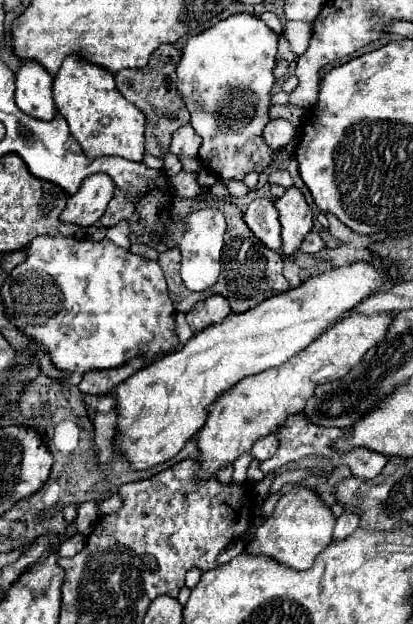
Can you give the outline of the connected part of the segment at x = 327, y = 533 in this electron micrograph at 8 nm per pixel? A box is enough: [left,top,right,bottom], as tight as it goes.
[249,486,337,570]

